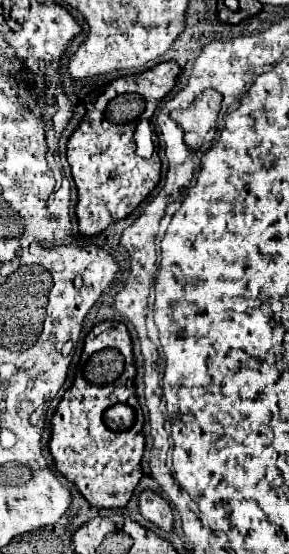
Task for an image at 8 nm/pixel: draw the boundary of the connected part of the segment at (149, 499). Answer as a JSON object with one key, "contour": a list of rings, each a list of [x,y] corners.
{"contour":[[[143,491],[139,497],[139,513],[163,531],[171,531],[173,515],[169,503],[153,491]]]}

